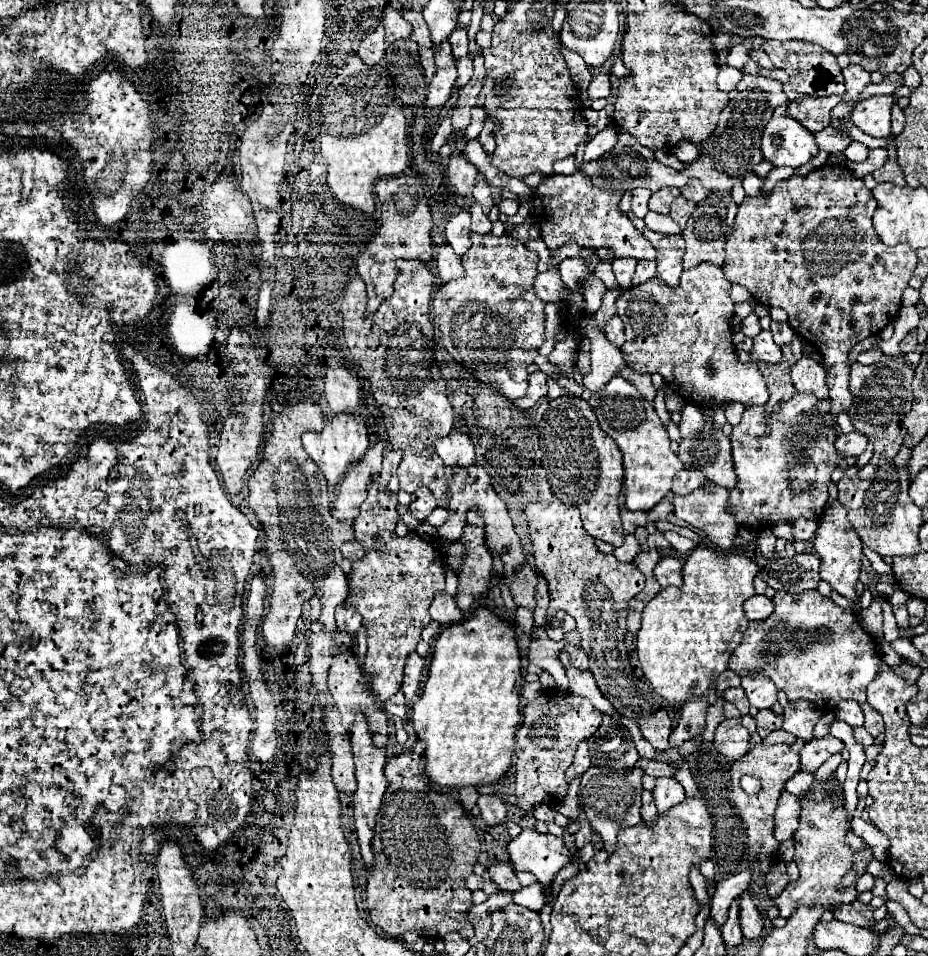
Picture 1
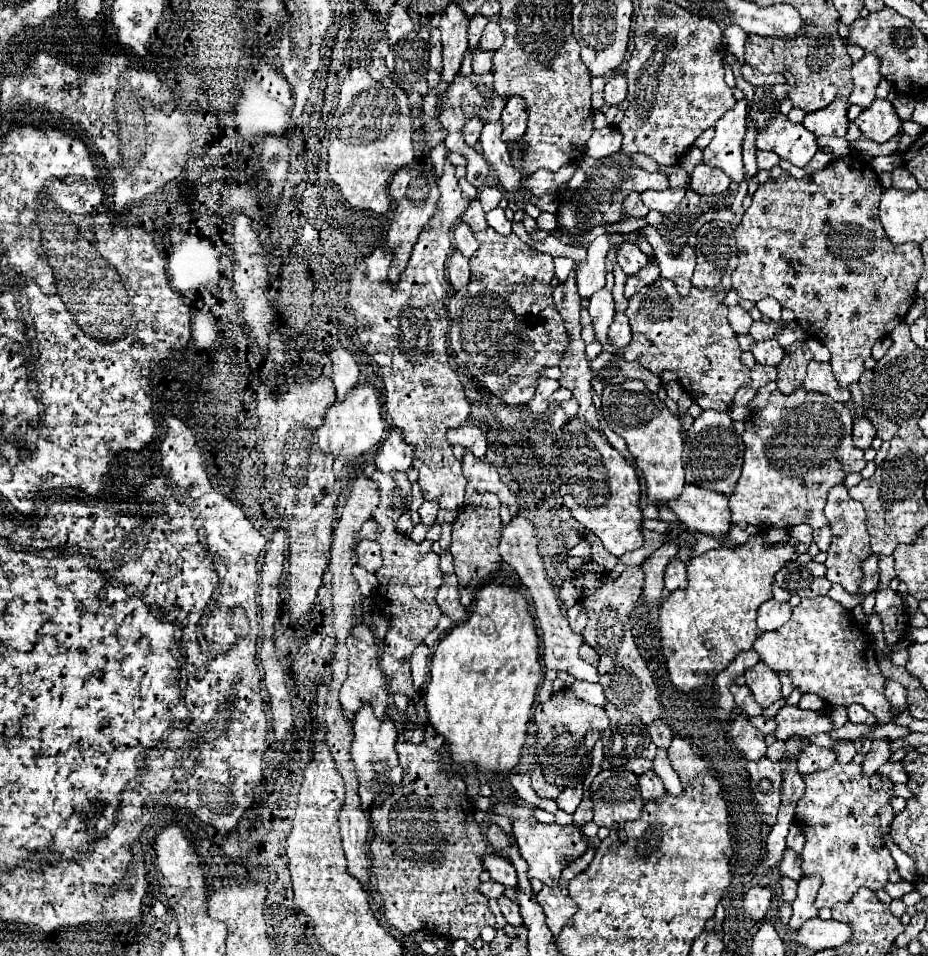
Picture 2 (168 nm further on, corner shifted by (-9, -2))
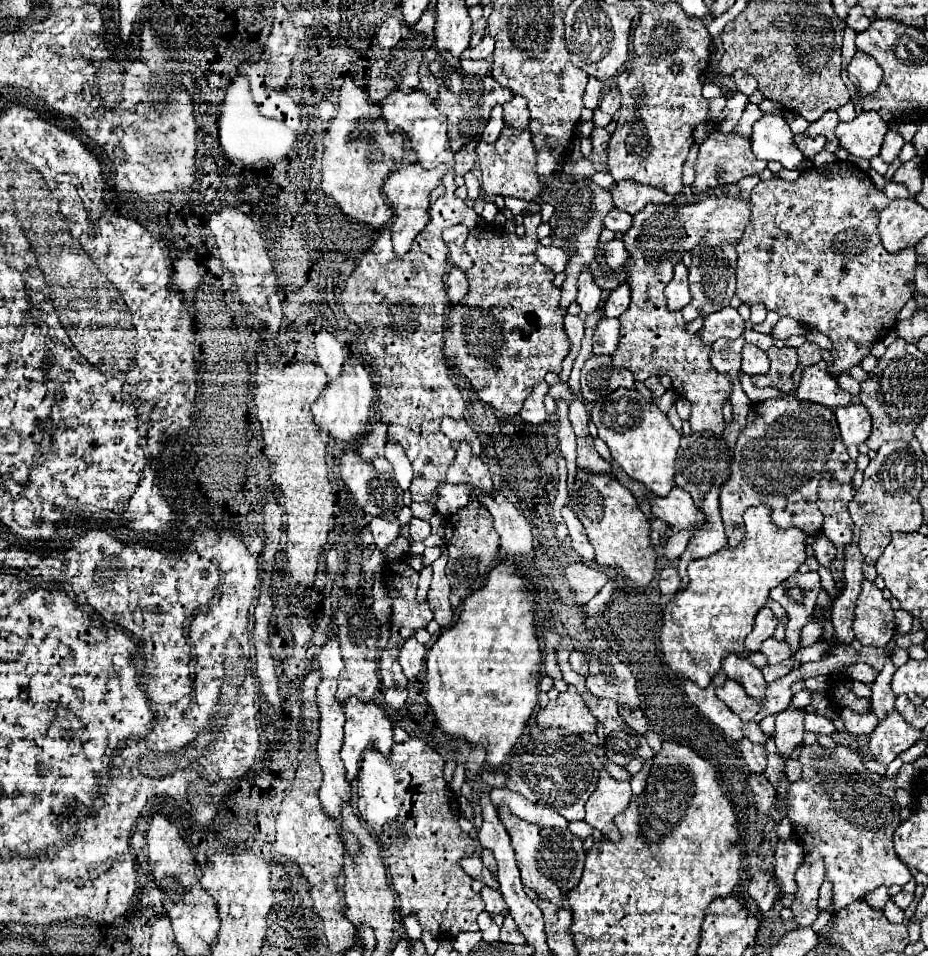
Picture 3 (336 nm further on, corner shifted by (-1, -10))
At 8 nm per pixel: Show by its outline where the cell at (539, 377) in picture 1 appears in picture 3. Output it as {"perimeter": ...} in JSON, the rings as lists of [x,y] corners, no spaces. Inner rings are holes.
{"perimeter":[[[541,382],[541,384],[537,384],[533,388],[533,394],[525,400],[525,404],[523,404],[521,412],[519,412],[525,422],[529,422],[529,424],[543,424],[547,420],[545,406],[543,406],[543,398],[545,398],[547,390],[549,390],[549,386],[545,382]]]}

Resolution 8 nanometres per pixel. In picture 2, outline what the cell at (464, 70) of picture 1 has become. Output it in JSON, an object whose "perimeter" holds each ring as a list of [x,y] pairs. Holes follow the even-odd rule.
{"perimeter":[[[479,52],[473,56],[473,72],[475,74],[485,74],[491,72],[493,62],[491,62],[491,54],[489,52]]]}

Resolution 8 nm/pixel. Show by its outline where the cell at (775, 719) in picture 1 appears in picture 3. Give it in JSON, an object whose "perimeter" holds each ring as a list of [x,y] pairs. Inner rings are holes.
{"perimeter":[[[807,714],[805,716],[805,730],[809,732],[815,732],[815,734],[835,734],[835,724],[825,718],[825,716],[819,716],[819,714]]]}

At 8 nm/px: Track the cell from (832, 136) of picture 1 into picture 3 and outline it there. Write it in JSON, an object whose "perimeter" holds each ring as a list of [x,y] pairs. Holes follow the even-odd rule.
{"perimeter":[[[891,128],[891,130],[887,132],[887,136],[885,136],[885,142],[883,142],[883,148],[881,148],[881,158],[883,158],[887,164],[891,164],[891,162],[899,156],[903,144],[905,144],[905,140],[901,138],[901,134]]]}

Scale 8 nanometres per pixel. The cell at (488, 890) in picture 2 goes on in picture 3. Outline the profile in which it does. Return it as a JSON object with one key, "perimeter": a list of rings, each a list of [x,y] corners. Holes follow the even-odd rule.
{"perimeter":[[[483,888],[481,890],[481,898],[487,906],[487,912],[493,916],[493,914],[505,914],[507,912],[507,904],[505,900],[501,898],[499,890],[493,890],[493,888]]]}

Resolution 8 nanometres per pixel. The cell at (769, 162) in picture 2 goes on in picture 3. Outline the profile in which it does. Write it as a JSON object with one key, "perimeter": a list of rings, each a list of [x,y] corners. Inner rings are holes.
{"perimeter":[[[713,130],[705,142],[699,146],[699,156],[697,156],[697,176],[693,182],[693,192],[705,192],[707,188],[715,188],[721,184],[735,184],[745,176],[753,176],[753,174],[761,174],[765,170],[767,162],[761,162],[753,156],[751,146],[749,146],[749,138],[737,134],[737,132],[719,132]]]}

